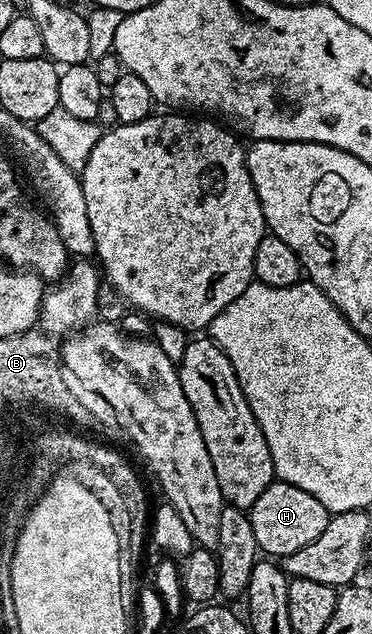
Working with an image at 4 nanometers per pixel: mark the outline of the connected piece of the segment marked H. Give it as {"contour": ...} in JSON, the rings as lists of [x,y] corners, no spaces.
{"contour":[[[276,479],[257,498],[257,502],[249,509],[254,537],[259,543],[260,553],[271,558],[282,558],[297,554],[301,546],[309,546],[309,542],[317,542],[321,534],[325,534],[325,526],[329,526],[332,513],[327,511],[313,494],[305,494],[297,486]]]}

